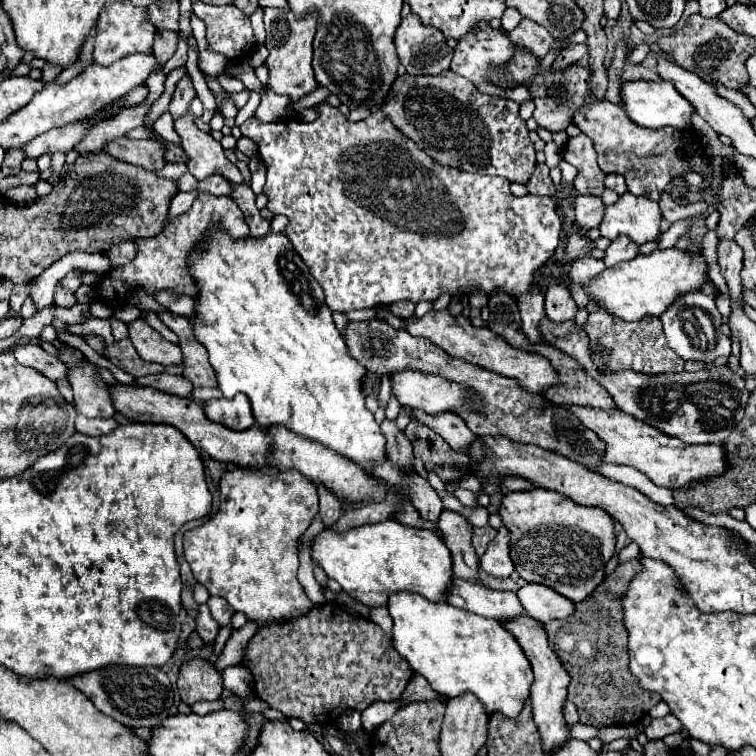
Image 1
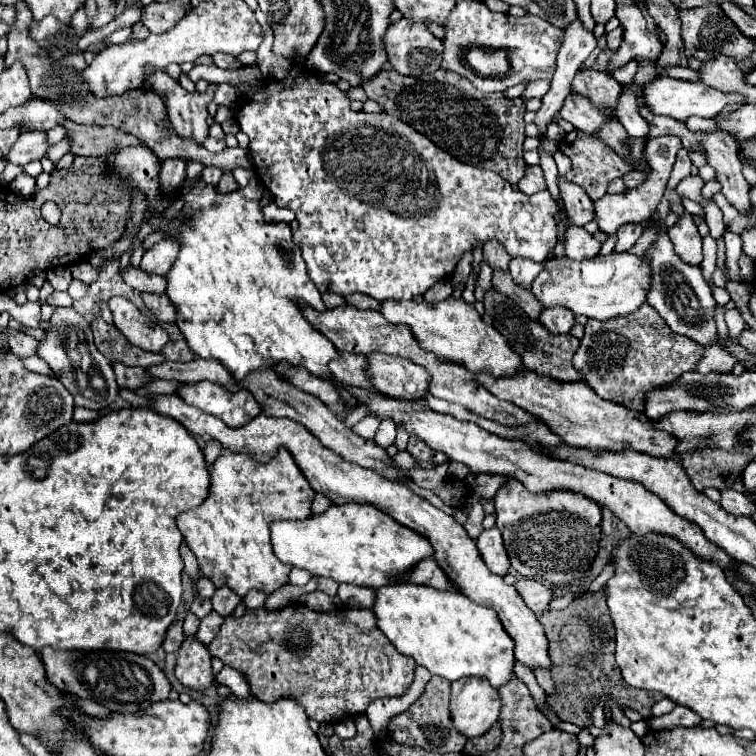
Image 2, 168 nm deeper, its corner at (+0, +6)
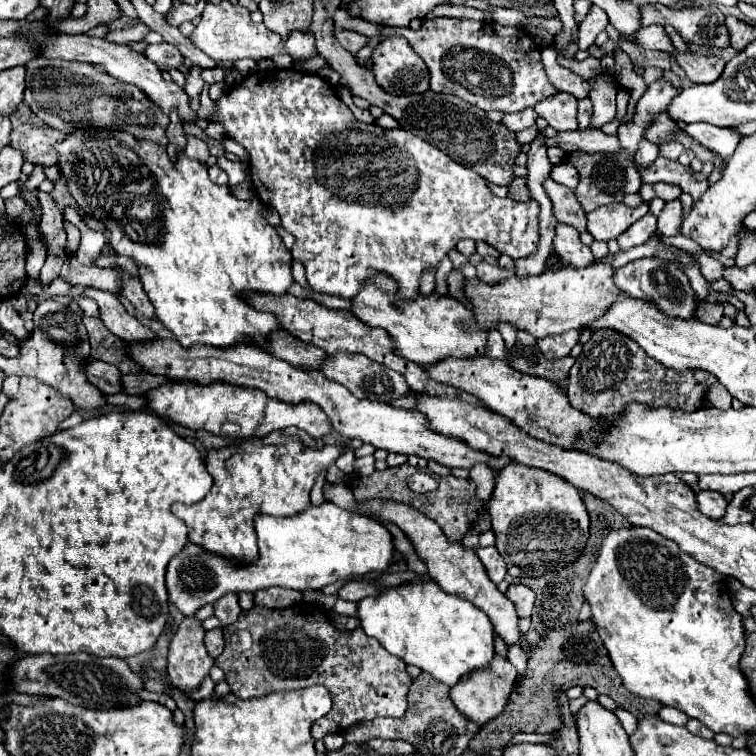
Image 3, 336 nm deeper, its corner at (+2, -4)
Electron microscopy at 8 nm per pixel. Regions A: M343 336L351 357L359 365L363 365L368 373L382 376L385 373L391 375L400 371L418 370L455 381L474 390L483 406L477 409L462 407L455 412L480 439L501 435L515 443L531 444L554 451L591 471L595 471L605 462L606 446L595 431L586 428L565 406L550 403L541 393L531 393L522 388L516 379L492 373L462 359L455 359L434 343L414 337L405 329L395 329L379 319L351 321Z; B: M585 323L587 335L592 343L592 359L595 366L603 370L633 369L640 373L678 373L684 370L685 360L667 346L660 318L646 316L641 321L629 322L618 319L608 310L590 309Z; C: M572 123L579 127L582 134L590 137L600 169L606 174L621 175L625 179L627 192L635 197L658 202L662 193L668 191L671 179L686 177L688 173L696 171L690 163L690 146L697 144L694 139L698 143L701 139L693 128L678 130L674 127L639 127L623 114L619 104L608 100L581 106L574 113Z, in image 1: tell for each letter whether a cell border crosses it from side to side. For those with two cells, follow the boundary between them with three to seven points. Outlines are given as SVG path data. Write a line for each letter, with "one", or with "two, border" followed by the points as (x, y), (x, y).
A: one
B: one
C: one

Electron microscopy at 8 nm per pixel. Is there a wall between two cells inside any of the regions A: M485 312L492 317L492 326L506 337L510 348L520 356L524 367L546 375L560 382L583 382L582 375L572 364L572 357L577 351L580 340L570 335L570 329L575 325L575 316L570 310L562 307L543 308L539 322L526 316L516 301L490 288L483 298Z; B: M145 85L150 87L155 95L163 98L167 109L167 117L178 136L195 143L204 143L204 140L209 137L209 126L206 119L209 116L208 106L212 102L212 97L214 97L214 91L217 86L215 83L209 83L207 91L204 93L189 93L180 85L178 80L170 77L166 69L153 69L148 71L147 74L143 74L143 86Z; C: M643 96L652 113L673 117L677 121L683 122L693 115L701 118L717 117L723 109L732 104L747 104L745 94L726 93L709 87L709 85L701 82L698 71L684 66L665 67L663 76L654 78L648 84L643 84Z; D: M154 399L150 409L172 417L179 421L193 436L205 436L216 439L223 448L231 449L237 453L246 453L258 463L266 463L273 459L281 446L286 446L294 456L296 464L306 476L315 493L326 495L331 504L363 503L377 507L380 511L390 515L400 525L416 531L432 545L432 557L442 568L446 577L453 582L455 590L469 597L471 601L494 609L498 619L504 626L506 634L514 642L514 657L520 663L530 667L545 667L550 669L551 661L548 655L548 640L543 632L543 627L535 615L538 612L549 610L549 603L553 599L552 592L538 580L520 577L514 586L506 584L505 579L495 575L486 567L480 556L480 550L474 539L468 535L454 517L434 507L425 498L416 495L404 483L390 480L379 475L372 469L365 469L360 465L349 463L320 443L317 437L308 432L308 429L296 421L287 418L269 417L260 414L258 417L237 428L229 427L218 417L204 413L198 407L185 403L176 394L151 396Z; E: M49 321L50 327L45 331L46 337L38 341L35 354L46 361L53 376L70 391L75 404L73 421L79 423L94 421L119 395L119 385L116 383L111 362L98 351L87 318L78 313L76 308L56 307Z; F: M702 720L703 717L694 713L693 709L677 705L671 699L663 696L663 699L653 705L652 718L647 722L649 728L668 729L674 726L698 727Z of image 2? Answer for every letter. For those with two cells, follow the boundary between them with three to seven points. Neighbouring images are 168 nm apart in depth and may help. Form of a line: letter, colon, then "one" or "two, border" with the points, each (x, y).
A: two, border (538, 322), (551, 335), (569, 334)
B: one
C: two, border (663, 74), (684, 80), (700, 81)
D: two, border (514, 586), (523, 602), (534, 614)
E: two, border (75, 406), (84, 406), (100, 412)
F: two, border (676, 704), (670, 712), (660, 716), (652, 716)

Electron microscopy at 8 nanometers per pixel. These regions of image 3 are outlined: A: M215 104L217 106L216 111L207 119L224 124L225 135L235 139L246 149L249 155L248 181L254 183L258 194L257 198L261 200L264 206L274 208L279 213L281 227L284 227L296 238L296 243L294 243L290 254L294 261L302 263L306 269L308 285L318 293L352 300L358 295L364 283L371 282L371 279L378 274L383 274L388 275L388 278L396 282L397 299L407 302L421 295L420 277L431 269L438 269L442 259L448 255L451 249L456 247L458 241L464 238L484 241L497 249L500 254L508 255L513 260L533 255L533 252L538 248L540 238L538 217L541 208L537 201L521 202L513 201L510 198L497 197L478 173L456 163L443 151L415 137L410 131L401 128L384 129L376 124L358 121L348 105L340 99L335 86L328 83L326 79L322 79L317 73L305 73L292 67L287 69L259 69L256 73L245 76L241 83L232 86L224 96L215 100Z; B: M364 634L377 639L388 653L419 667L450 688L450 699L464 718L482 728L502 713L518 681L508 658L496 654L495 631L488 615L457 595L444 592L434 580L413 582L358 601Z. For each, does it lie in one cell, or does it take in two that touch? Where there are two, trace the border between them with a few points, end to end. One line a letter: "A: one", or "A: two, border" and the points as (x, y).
A: one
B: two, border (496, 654), (491, 659), (490, 666), (487, 669), (467, 672), (450, 688)

